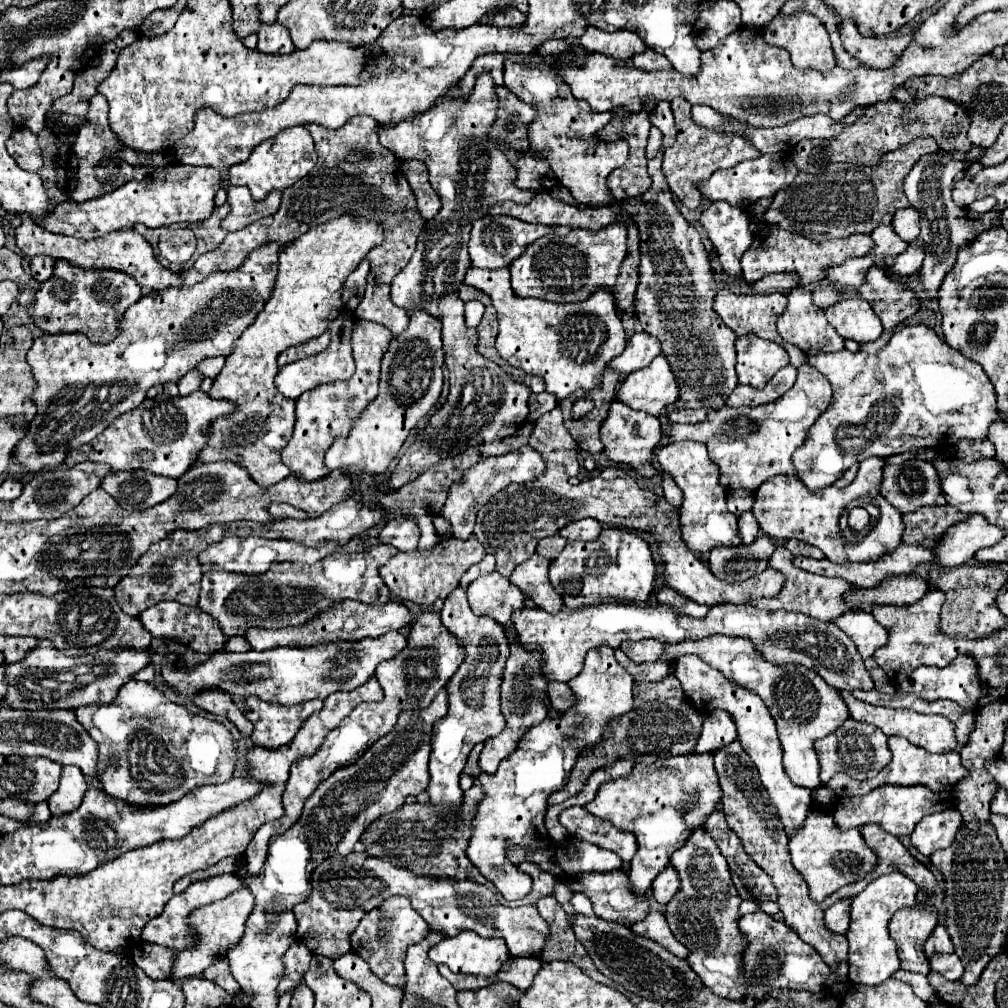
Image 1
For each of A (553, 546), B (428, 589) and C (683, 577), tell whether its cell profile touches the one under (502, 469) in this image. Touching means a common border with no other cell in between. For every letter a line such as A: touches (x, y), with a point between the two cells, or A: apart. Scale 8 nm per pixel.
A: apart
B: touches (461, 539)
C: touches (512, 483)

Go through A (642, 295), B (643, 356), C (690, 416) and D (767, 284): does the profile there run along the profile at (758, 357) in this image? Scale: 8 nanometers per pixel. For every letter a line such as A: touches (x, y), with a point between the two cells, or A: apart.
A: touches (736, 360)
B: apart
C: apart
D: apart

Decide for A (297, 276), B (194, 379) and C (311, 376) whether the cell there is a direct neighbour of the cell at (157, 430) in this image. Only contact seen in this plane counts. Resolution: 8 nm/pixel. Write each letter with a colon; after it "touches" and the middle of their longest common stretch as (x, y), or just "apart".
A: touches (215, 419)
B: touches (189, 393)
C: apart

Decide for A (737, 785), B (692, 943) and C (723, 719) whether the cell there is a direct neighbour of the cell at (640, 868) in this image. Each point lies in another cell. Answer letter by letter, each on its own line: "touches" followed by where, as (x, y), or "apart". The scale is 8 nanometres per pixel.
A: touches (718, 780)
B: touches (684, 843)
C: touches (703, 752)

